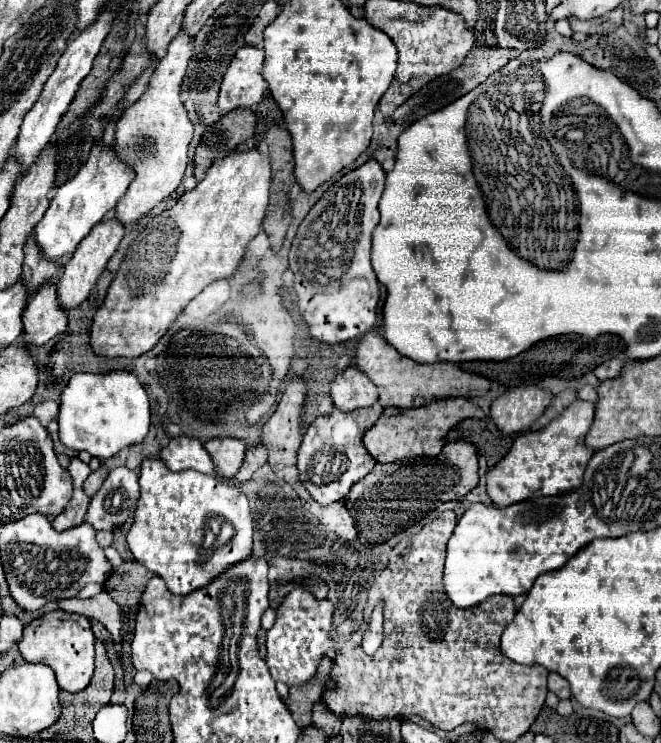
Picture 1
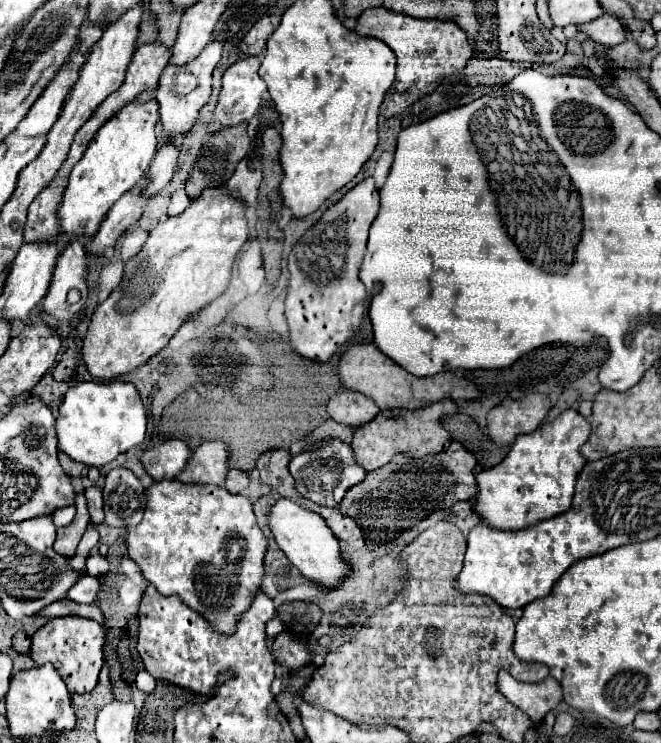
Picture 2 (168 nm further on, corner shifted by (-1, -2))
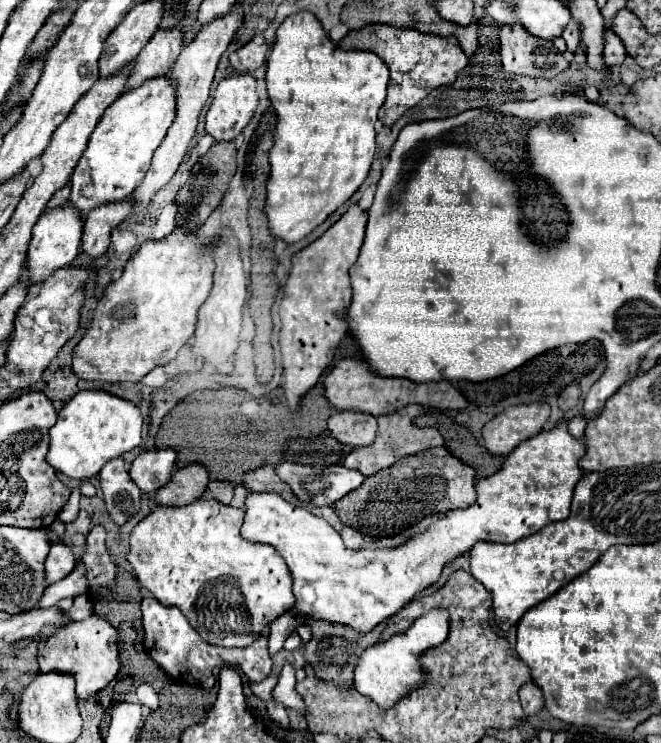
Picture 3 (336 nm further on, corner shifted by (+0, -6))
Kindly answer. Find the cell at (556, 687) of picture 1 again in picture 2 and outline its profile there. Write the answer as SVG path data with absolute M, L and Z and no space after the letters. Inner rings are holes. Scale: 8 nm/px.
M499 672L499 690L501 694L519 706L525 714L531 716L533 726L541 724L545 714L553 710L559 702L563 702L563 690L553 676L547 676L543 682L527 684L515 680L507 672Z

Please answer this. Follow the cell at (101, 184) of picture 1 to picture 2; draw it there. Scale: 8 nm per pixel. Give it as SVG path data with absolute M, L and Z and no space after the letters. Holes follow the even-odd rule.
M153 96L149 102L133 100L125 104L121 110L117 110L117 114L113 114L113 118L107 120L103 128L97 130L83 158L69 174L69 184L57 212L61 232L65 236L69 236L71 240L79 236L91 238L107 216L109 208L123 196L123 192L131 190L143 178L159 144L155 136L157 122L159 102Z

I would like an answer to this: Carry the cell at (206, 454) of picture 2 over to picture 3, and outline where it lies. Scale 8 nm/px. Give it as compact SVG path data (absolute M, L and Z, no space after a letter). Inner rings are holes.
M188 464L172 474L170 482L156 492L154 500L156 504L164 506L184 506L198 500L204 494L208 482L208 470L202 464Z

